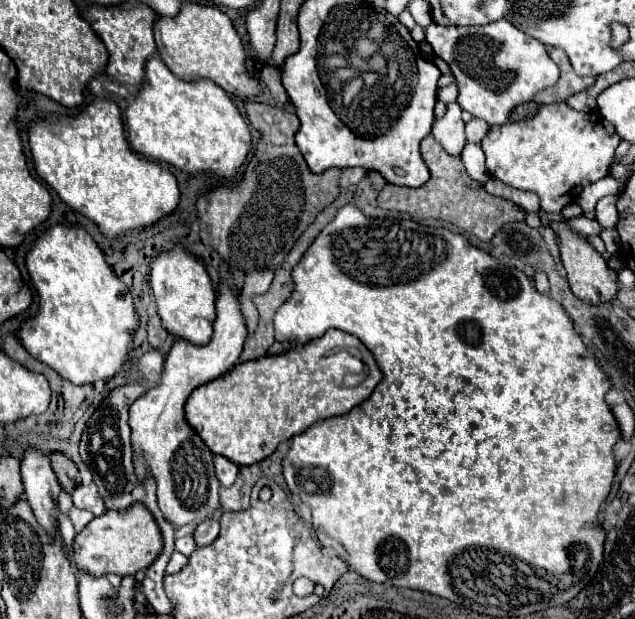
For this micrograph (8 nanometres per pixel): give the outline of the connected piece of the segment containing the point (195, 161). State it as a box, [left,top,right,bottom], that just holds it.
[125,56,251,178]

